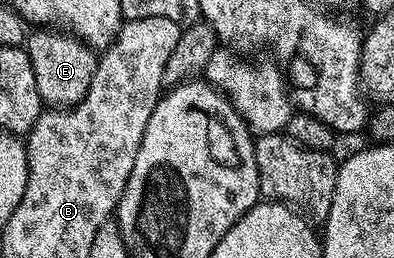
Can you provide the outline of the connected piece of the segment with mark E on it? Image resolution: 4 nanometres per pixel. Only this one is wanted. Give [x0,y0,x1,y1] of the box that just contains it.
[27,30,98,108]

